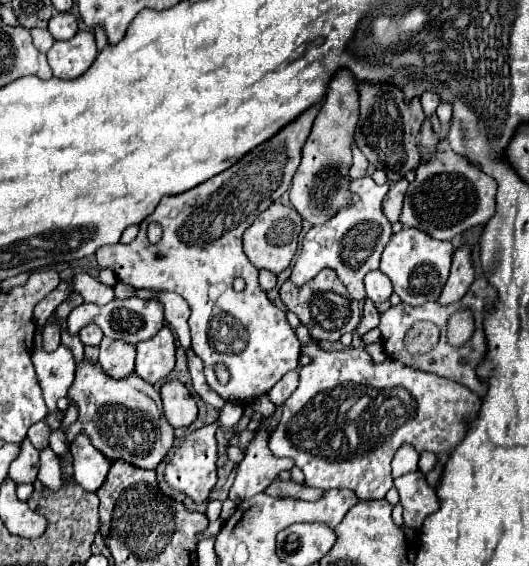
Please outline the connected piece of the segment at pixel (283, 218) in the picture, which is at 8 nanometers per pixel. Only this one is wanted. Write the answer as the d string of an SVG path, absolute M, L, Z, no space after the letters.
M273 204L269 206L263 214L257 216L257 220L247 228L247 232L243 234L243 248L247 258L261 270L271 270L275 274L279 274L281 270L285 270L291 262L291 258L295 256L297 250L297 240L301 234L301 216L283 204Z

